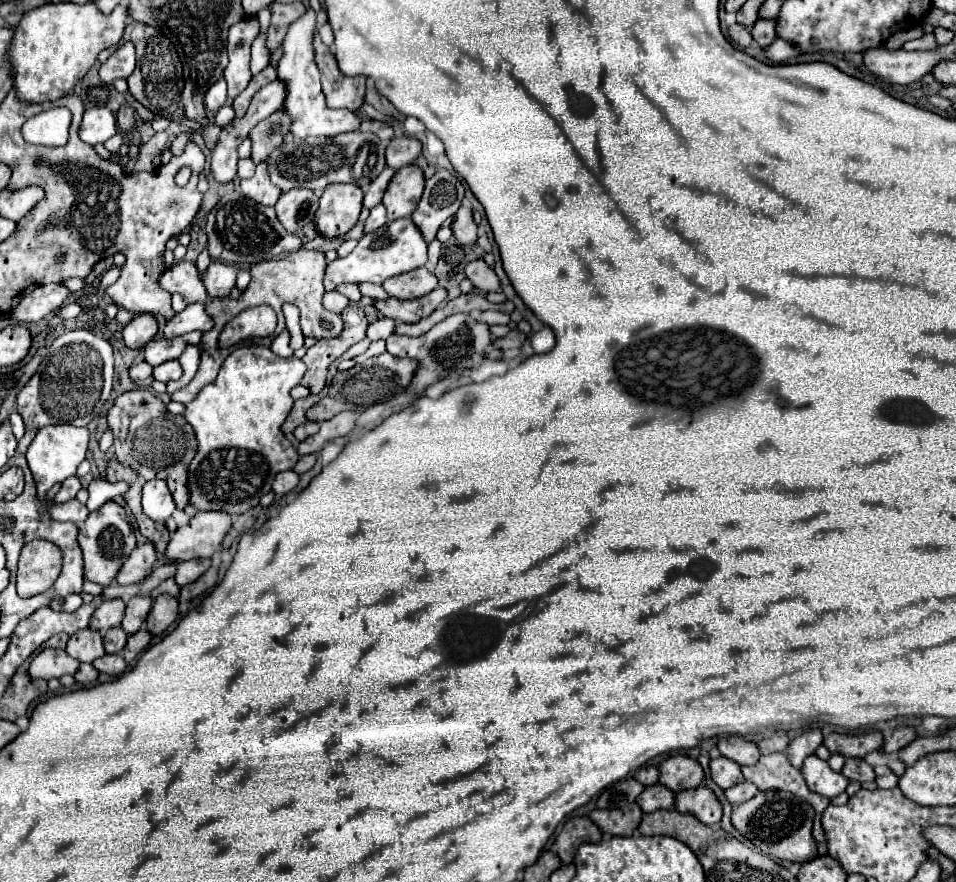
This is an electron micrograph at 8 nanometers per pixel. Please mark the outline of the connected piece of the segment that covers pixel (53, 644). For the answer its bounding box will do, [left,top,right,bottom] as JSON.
[32,634,69,658]

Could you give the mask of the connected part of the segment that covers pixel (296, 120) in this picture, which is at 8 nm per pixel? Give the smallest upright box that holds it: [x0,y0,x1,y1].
[277,6,361,138]

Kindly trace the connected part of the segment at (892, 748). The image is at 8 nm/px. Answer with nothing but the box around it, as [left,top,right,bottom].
[883,726,915,754]

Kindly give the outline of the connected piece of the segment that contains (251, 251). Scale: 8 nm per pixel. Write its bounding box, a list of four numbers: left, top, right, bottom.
[207,190,303,266]

